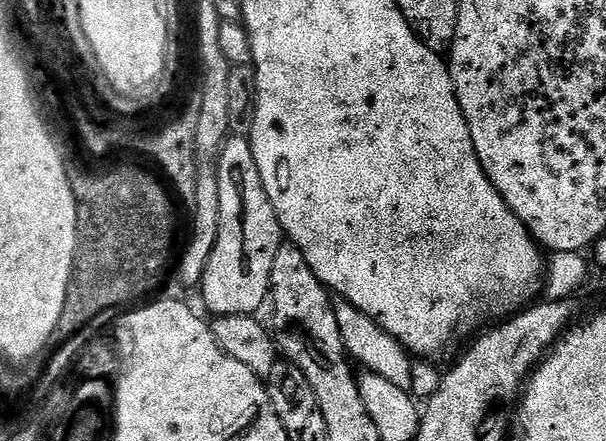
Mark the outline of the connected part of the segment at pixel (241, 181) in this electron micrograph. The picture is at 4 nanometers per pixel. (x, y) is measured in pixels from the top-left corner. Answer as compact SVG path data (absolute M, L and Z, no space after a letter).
M229 136L215 165L220 196L218 237L204 268L204 278L200 280L198 292L213 318L256 315L269 300L274 255L278 255L282 244L278 215L266 195L258 163L254 163L254 151L249 138Z

